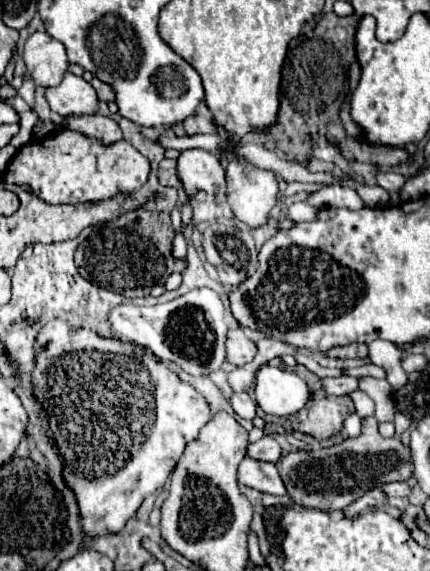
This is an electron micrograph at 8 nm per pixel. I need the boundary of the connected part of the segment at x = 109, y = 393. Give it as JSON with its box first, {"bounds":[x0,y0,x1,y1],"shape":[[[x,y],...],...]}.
{"bounds":[35,319,211,535],"shape":[[[57,319],[39,331],[35,349],[35,397],[49,415],[53,437],[65,459],[65,481],[77,495],[83,531],[89,535],[119,533],[127,519],[135,515],[145,495],[163,487],[183,447],[211,419],[209,407],[191,385],[183,383],[161,361],[133,343],[103,339]]]}

